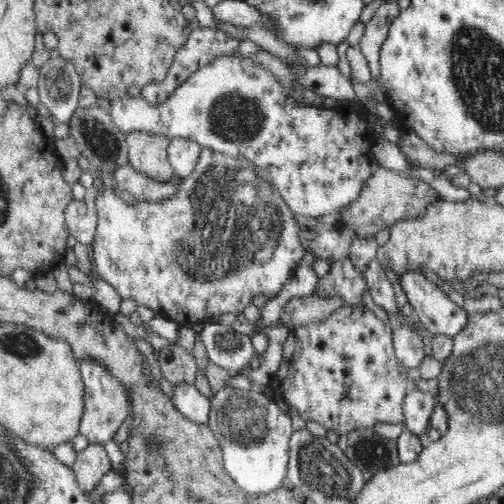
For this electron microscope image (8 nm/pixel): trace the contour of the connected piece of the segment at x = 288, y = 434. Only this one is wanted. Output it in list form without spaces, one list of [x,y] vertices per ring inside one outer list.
[[[224,385],[211,399],[207,424],[219,440],[227,475],[243,493],[261,496],[282,488],[287,478],[293,430],[290,417],[271,398],[230,390]]]

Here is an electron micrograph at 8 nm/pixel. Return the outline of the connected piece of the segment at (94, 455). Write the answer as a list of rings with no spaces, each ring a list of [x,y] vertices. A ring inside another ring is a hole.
[[[89,444],[85,450],[78,452],[72,468],[84,492],[96,489],[102,477],[113,469],[105,446],[98,444]]]

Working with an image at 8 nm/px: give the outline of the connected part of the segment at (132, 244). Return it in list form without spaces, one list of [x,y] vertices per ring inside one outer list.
[[[201,147],[201,153],[194,170],[183,177],[181,185],[178,186],[178,192],[171,199],[162,199],[161,201],[148,201],[145,199],[137,200],[133,205],[129,205],[112,189],[102,189],[102,194],[96,198],[97,208],[97,231],[92,242],[92,258],[96,274],[100,279],[105,280],[116,288],[120,298],[133,298],[138,305],[151,308],[156,314],[174,321],[179,325],[190,326],[198,323],[207,323],[214,316],[221,316],[226,312],[242,312],[252,296],[273,296],[284,288],[286,280],[292,276],[296,270],[298,262],[304,255],[304,244],[302,244],[301,229],[297,227],[295,215],[281,197],[278,189],[269,179],[270,174],[262,167],[254,165],[252,161],[243,158],[232,158],[231,156],[216,152],[206,147]]]

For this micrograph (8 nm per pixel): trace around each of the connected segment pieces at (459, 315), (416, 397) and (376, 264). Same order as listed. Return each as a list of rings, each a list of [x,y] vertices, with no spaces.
[[[402,273],[398,282],[408,302],[414,307],[414,317],[433,335],[446,335],[454,340],[468,325],[468,312],[464,307],[452,302],[438,285],[427,280],[421,273]]]
[[[410,387],[403,402],[404,428],[424,438],[431,414],[437,404],[437,399],[431,393]]]
[[[374,257],[363,272],[367,281],[367,290],[372,300],[382,307],[388,316],[395,318],[398,307],[396,307],[396,299],[394,298],[394,289],[390,280],[386,277],[382,264]]]

